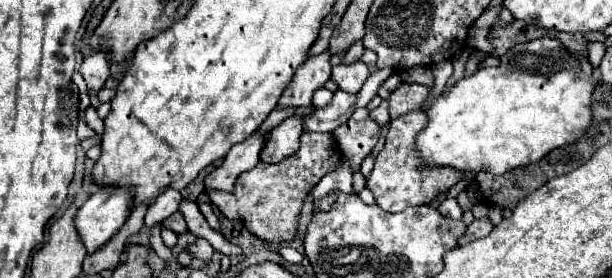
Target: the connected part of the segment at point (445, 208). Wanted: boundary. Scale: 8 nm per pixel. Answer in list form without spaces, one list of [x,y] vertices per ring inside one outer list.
[[[446,198],[440,206],[438,206],[438,212],[442,216],[448,216],[448,218],[454,218],[454,220],[460,220],[462,218],[462,208],[458,206],[458,202],[454,198]]]

